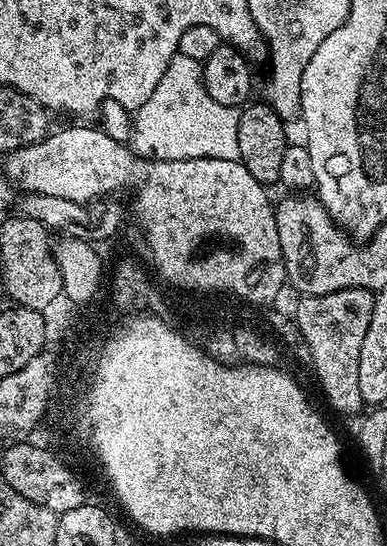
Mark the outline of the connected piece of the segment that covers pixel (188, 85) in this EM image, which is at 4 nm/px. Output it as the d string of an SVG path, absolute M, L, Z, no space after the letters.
M174 53L163 79L155 83L151 99L135 111L131 148L137 156L148 161L171 159L231 159L240 161L238 107L223 107L207 95L203 87L202 62Z

